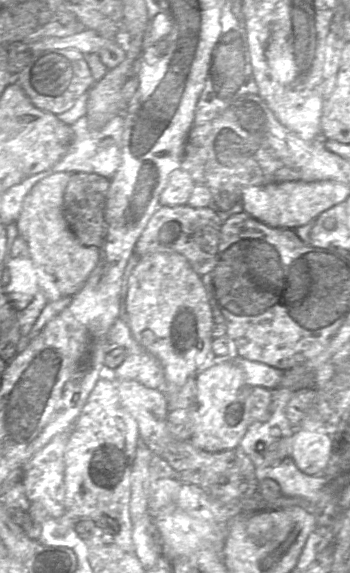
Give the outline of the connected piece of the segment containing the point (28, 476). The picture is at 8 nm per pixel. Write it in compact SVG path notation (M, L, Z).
M66 434L41 450L20 478L20 487L29 503L44 503L51 517L62 517L66 483Z

